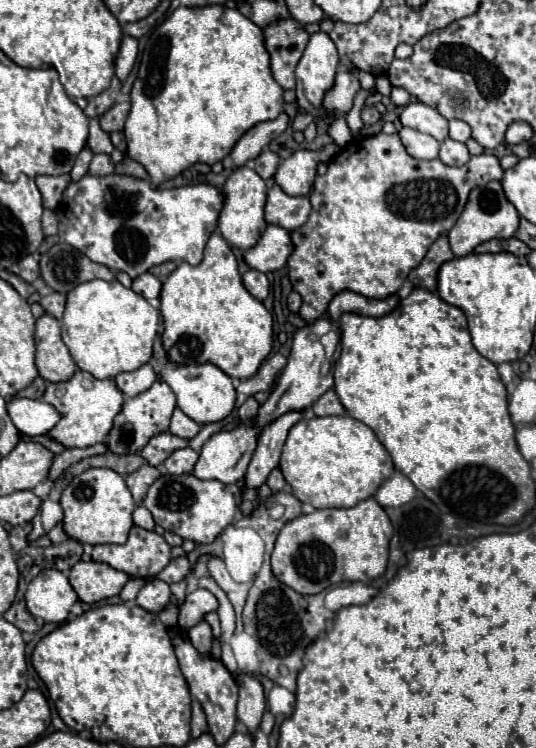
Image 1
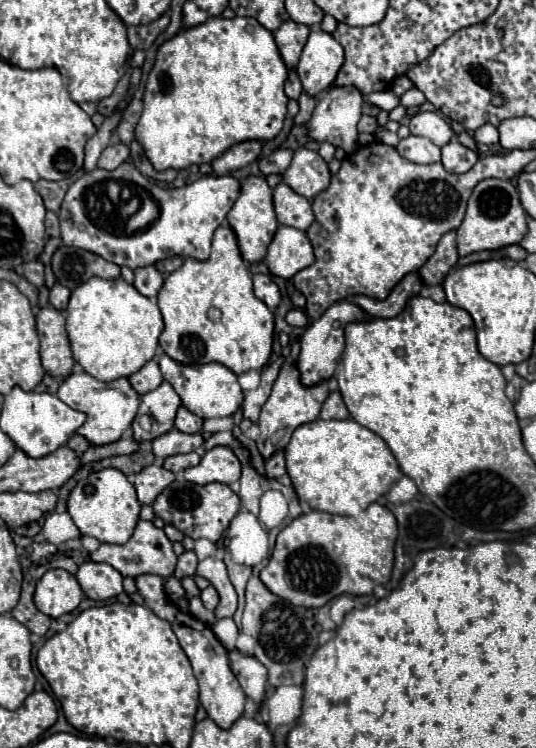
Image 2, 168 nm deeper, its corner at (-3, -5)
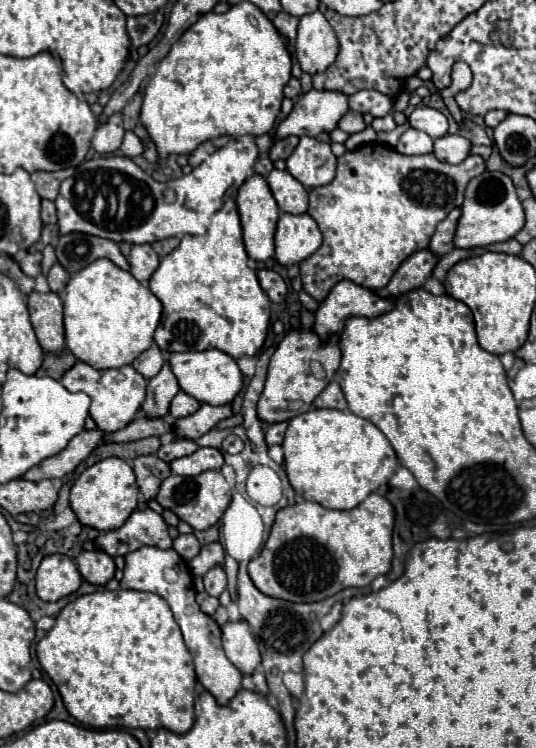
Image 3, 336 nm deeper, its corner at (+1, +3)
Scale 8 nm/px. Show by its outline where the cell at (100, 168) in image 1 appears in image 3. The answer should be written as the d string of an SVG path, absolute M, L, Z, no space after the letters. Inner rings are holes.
M115 113L105 125L99 125L93 139L91 139L91 145L97 153L101 155L109 155L109 153L115 153L121 143L123 143L123 123L121 123L121 113Z

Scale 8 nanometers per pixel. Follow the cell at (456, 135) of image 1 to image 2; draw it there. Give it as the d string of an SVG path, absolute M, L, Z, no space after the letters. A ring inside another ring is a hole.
M483 125L483 127L479 127L479 129L473 133L473 137L475 137L475 141L487 143L487 145L499 141L499 133L497 133L497 127L495 127L495 125Z

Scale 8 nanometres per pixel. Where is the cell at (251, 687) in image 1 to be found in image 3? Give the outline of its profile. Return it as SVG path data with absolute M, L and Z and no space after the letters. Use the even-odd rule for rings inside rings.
M227 623L221 627L223 631L223 649L227 659L243 673L253 675L255 669L261 665L261 655L257 649L255 639L249 633L247 623Z

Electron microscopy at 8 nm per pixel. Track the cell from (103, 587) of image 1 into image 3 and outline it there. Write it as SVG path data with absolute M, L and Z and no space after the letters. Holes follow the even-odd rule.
M81 551L75 559L81 577L93 585L107 585L115 575L113 559L103 551Z

